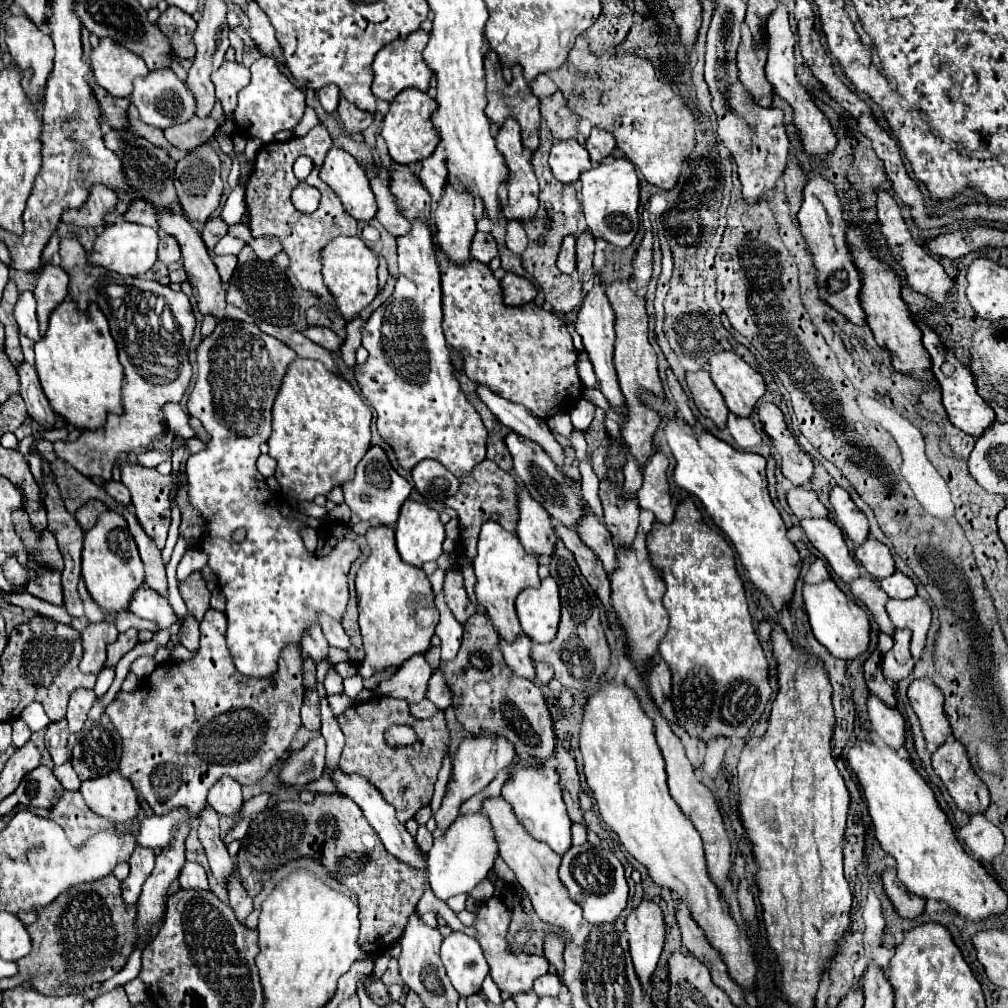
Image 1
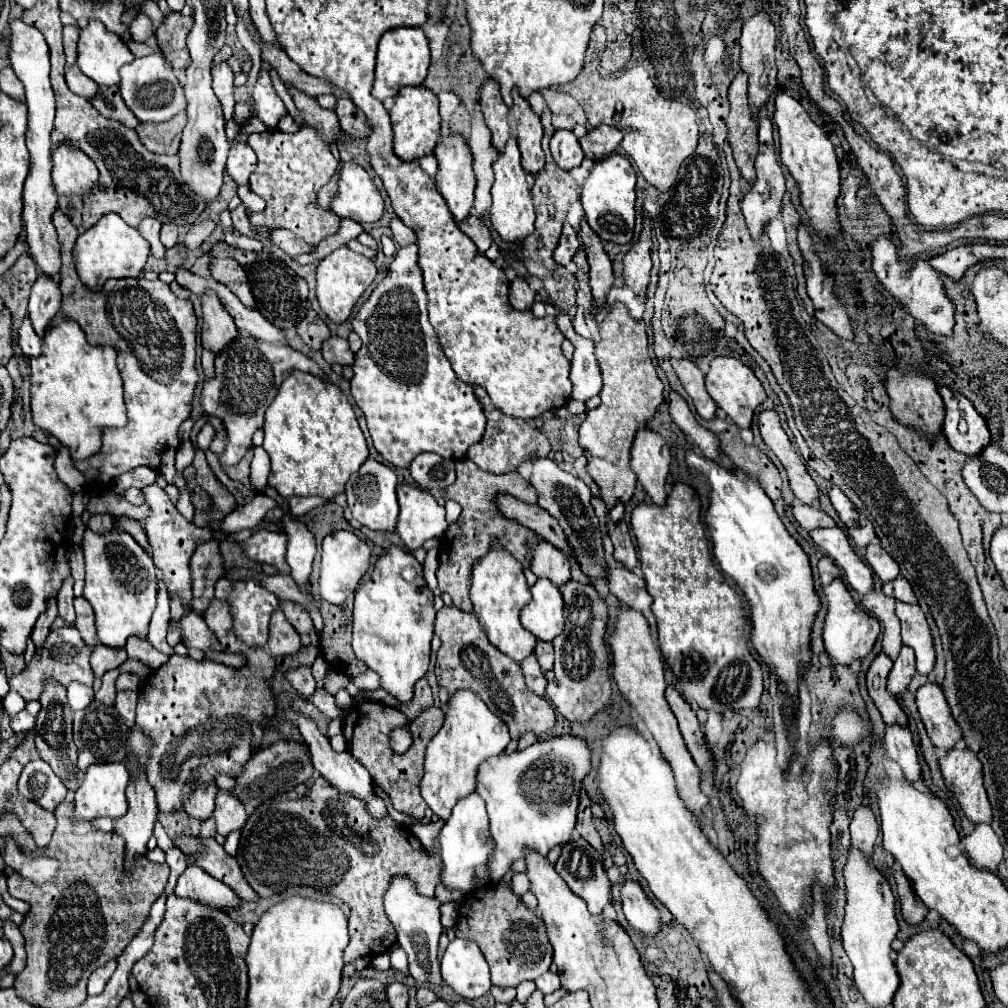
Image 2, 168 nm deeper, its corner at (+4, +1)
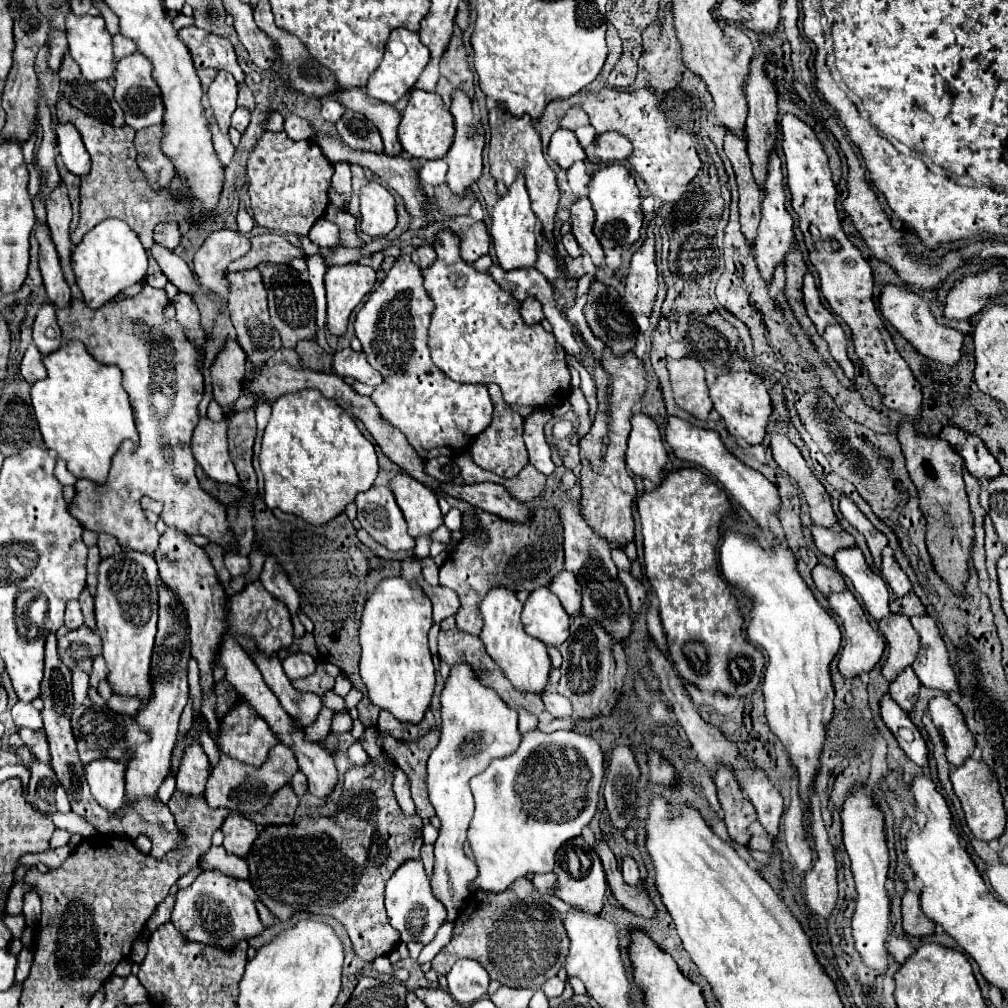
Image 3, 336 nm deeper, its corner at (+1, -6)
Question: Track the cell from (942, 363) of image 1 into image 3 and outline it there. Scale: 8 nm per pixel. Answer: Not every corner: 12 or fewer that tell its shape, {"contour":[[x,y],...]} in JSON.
{"contour":[[946,426],[940,438],[964,458],[976,480],[1000,476],[1000,464],[978,436]]}

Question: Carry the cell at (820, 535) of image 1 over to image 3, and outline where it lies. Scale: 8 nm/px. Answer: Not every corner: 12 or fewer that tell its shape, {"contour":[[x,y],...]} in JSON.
{"contour":[[860,548],[840,550],[838,570],[852,580],[874,620],[890,616],[888,586]]}

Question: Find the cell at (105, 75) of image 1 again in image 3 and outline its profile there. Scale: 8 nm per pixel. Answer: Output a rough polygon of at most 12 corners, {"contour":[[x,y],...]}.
{"contour":[[66,14],[70,56],[88,82],[112,80],[102,16]]}

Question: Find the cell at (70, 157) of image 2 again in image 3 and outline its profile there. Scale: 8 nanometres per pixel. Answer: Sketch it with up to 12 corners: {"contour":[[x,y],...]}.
{"contour":[[58,124],[58,148],[66,168],[88,174],[90,156],[72,124]]}

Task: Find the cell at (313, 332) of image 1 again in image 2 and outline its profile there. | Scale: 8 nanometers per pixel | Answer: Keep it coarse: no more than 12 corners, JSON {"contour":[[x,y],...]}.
{"contour":[[329,337],[321,353],[327,363],[351,365],[347,339]]}

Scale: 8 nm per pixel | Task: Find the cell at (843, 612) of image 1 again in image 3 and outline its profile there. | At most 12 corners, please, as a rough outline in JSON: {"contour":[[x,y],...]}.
{"contour":[[850,590],[828,604],[844,628],[840,674],[870,672],[884,638]]}

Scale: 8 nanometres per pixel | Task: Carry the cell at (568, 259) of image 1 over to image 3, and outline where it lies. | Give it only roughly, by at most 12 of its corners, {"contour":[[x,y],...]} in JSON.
{"contour":[[570,222],[562,224],[562,244],[572,258],[582,254]]}

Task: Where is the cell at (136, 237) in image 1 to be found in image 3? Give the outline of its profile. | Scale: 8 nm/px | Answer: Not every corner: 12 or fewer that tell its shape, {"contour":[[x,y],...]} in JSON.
{"contour":[[100,222],[74,248],[84,302],[102,308],[146,276],[126,222]]}

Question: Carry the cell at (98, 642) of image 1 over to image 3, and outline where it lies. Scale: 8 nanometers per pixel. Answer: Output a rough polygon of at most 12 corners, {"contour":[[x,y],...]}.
{"contour":[[88,590],[82,592],[80,604],[84,624],[94,628],[94,600]]}

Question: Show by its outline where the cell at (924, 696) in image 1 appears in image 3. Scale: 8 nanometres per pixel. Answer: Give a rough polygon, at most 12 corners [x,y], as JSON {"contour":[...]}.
{"contour":[[948,696],[930,700],[928,714],[946,742],[952,766],[972,756],[976,740]]}

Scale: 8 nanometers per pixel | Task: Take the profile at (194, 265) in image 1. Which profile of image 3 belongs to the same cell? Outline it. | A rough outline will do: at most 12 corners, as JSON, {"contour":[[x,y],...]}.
{"contour":[[234,340],[212,372],[214,400],[224,418],[234,412],[244,384],[246,354]]}

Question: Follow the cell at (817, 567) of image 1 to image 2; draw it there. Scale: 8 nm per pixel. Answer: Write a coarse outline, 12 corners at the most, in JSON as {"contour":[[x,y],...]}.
{"contour":[[829,557],[819,559],[821,585],[839,577],[839,569]]}

